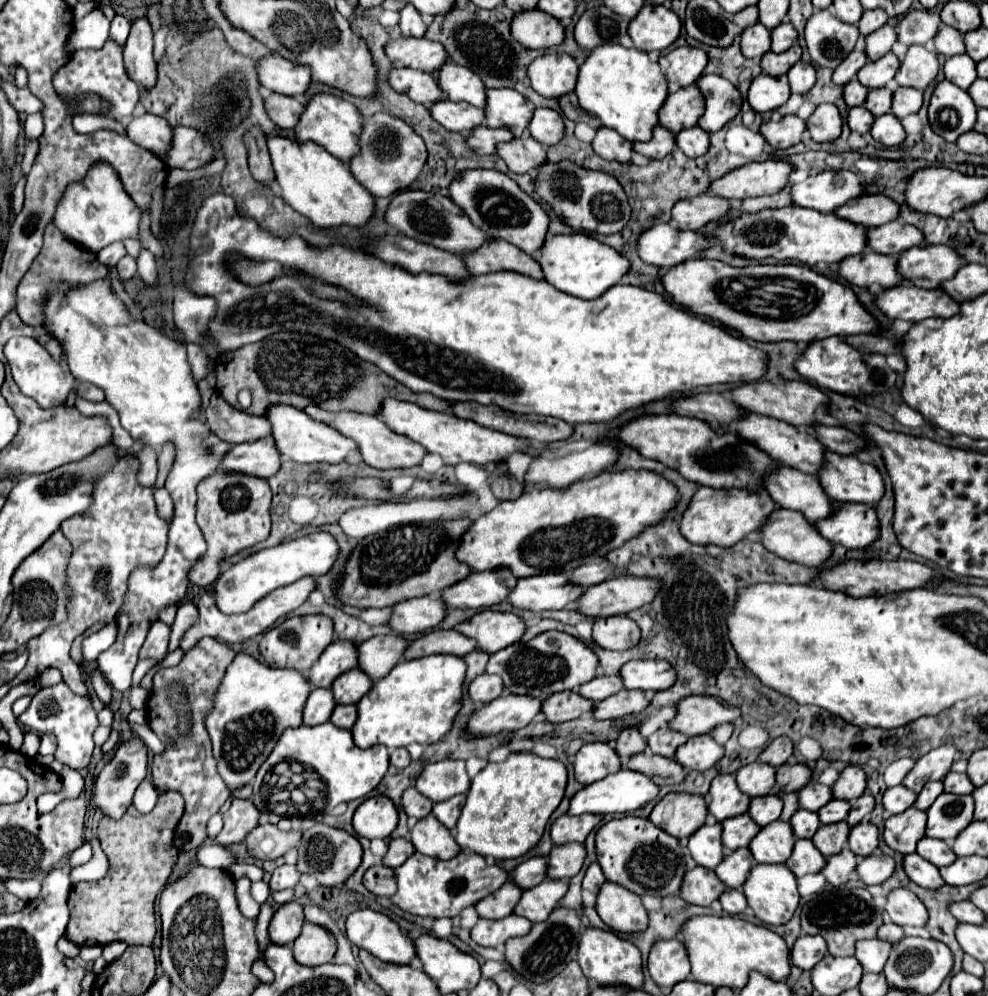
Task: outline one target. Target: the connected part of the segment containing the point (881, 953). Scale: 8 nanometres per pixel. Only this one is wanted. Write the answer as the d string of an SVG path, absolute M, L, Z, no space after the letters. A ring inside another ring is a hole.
M865 939L865 941L857 941L855 957L859 959L861 967L865 967L865 971L881 973L889 957L889 951L891 951L891 943L881 939Z

